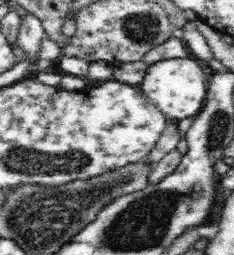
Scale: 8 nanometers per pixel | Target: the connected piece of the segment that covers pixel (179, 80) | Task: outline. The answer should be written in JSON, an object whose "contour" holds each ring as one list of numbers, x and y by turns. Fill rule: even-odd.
{"contour":[[192,57,164,59,145,70,145,76,138,87,167,118,180,121,201,111,208,90,208,79,201,65]]}

